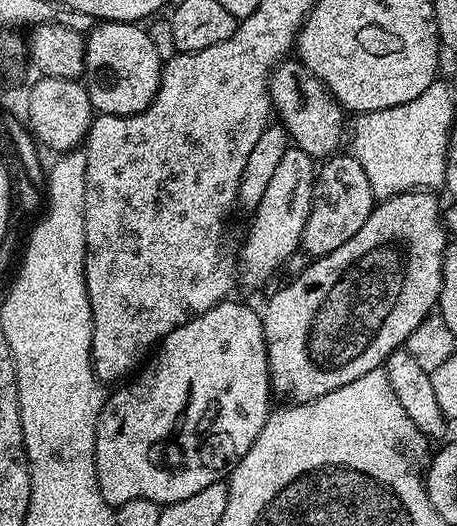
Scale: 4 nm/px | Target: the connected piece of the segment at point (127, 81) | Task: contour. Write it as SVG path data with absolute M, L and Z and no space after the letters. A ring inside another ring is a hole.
M111 20L97 22L85 36L85 71L83 83L94 113L102 116L134 116L147 108L157 93L161 81L163 56L157 53L157 44L137 22Z

